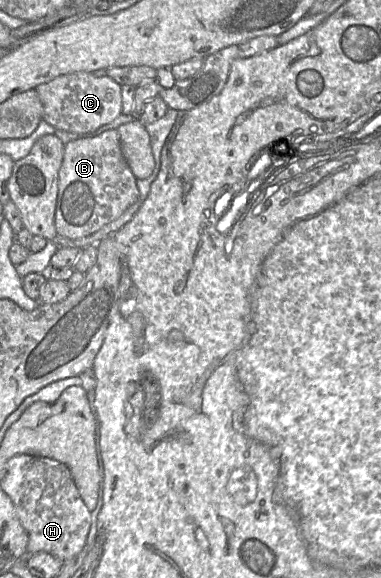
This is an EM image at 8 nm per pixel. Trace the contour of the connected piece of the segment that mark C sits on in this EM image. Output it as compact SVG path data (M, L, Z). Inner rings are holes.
M88 72L61 75L37 86L36 91L43 105L43 119L55 129L80 134L92 132L112 122L122 113L121 85L107 75L96 77Z

